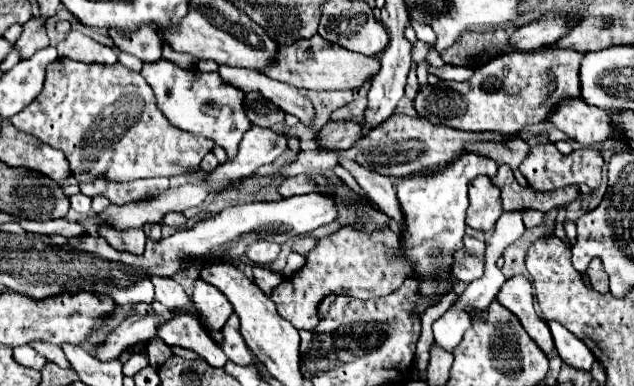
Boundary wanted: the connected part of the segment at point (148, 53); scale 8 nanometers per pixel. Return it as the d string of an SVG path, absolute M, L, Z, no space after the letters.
M143 27L137 35L117 35L117 31L109 31L115 45L129 55L135 55L143 63L155 63L161 59L163 39L155 27Z

